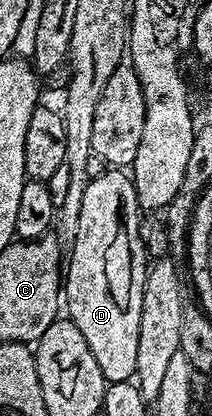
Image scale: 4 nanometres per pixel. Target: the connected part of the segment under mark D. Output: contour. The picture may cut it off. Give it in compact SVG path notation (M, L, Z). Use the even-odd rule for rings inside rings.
M107 170L100 177L89 180L81 201L80 217L73 229L75 245L71 248L71 260L65 264L65 312L85 334L97 366L101 366L104 381L121 383L136 375L137 346L141 334L141 306L145 294L145 282L149 271L149 257L144 233L139 233L141 209L135 182L123 170Z

